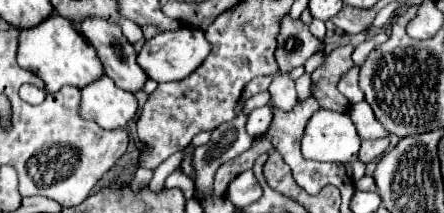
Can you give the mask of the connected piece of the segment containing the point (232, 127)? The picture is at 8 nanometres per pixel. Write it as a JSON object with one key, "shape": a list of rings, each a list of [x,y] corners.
{"shape":[[[239,110],[239,114],[231,122],[225,122],[211,132],[211,140],[205,146],[195,148],[195,186],[199,186],[203,194],[211,194],[213,176],[223,162],[233,160],[235,156],[251,148],[253,138],[243,130],[245,122],[247,114],[245,110]]]}

